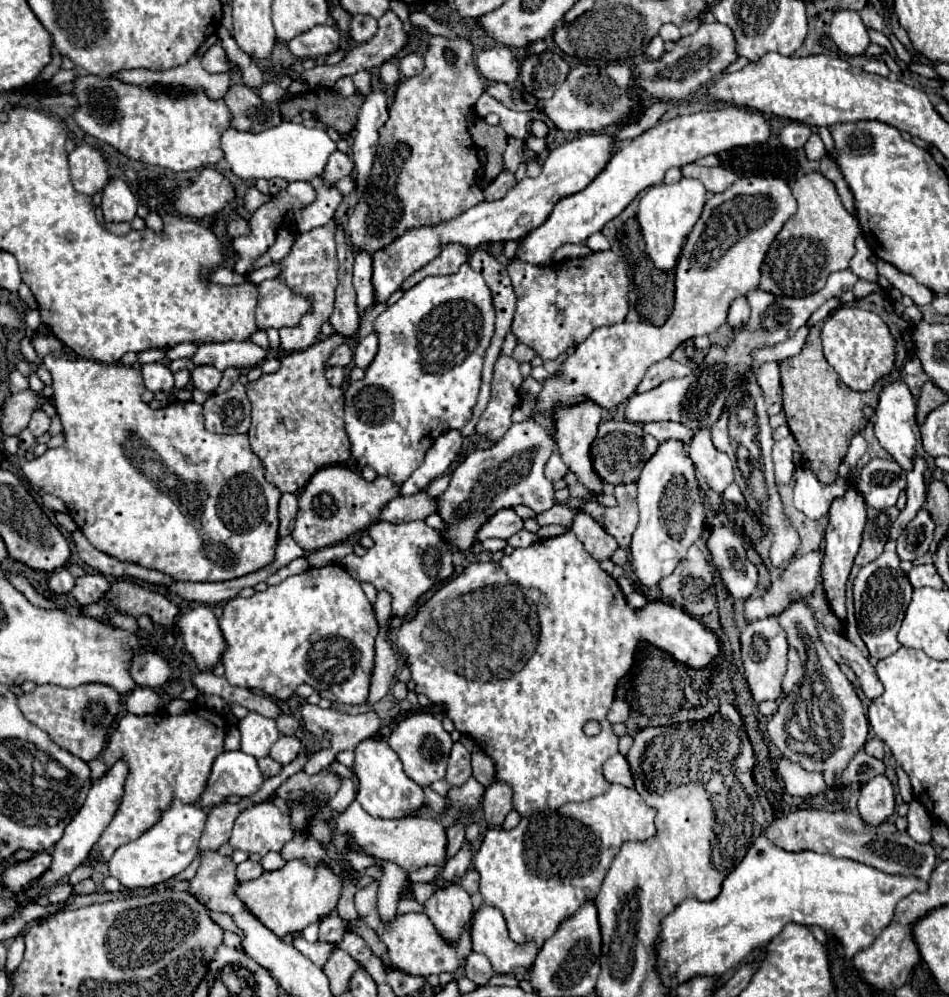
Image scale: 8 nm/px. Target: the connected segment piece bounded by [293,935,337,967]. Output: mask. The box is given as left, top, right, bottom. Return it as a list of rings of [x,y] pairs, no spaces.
[[[301,935],[293,939],[293,947],[299,949],[305,957],[309,957],[317,967],[323,967],[325,961],[329,959],[329,955],[333,953],[333,949],[337,947],[335,943],[323,943],[323,941],[317,941],[317,943],[309,943],[305,941]]]

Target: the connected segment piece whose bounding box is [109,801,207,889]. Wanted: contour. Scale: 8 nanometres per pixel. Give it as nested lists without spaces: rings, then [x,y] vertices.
[[[173,801],[149,831],[145,831],[139,839],[121,845],[113,853],[109,861],[111,875],[117,877],[121,885],[127,889],[151,887],[179,875],[189,867],[189,863],[197,855],[197,845],[205,829],[205,821],[207,821],[207,813],[203,807],[189,805],[183,801]]]

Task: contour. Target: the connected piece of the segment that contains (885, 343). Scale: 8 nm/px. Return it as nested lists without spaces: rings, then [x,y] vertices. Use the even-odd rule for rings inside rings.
[[[839,307],[823,325],[823,353],[827,363],[837,371],[841,381],[853,391],[869,391],[875,381],[889,377],[895,369],[897,341],[889,333],[885,321],[859,307]]]

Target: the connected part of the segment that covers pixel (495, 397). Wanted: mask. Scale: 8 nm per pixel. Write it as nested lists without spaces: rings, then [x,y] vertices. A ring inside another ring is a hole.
[[[499,355],[493,381],[491,381],[491,401],[483,411],[475,431],[485,441],[499,441],[511,427],[511,413],[519,401],[519,387],[525,377],[519,371],[519,361],[509,355]]]

